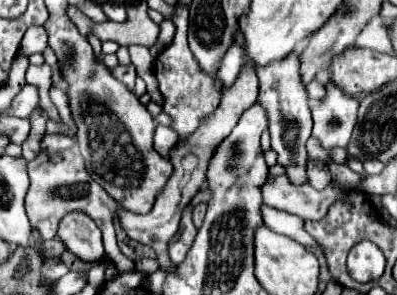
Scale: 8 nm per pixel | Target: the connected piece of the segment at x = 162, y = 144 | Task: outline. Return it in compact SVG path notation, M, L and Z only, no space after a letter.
M157 125L153 139L155 139L155 149L157 149L157 153L163 155L163 157L169 157L169 149L175 145L177 133L175 133L171 127Z

